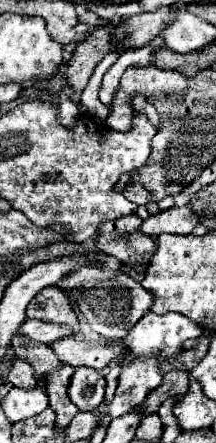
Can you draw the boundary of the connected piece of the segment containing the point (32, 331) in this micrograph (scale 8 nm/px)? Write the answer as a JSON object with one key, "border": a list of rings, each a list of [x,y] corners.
{"border":[[[25,319],[21,325],[21,335],[25,335],[27,339],[39,341],[39,343],[53,343],[61,337],[69,337],[73,335],[73,331],[55,325],[55,323],[45,323],[45,321],[37,321],[37,319]]]}

